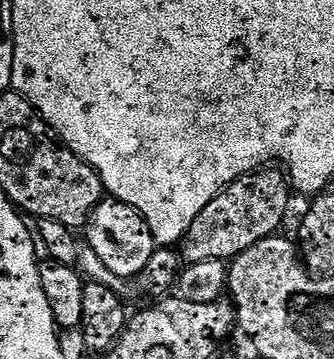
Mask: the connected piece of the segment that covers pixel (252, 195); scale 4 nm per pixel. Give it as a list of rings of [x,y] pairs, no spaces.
[[[266,168],[243,176],[209,202],[180,241],[180,259],[186,265],[211,260],[229,262],[265,237],[274,235],[287,214],[291,195],[286,175],[275,170]]]

